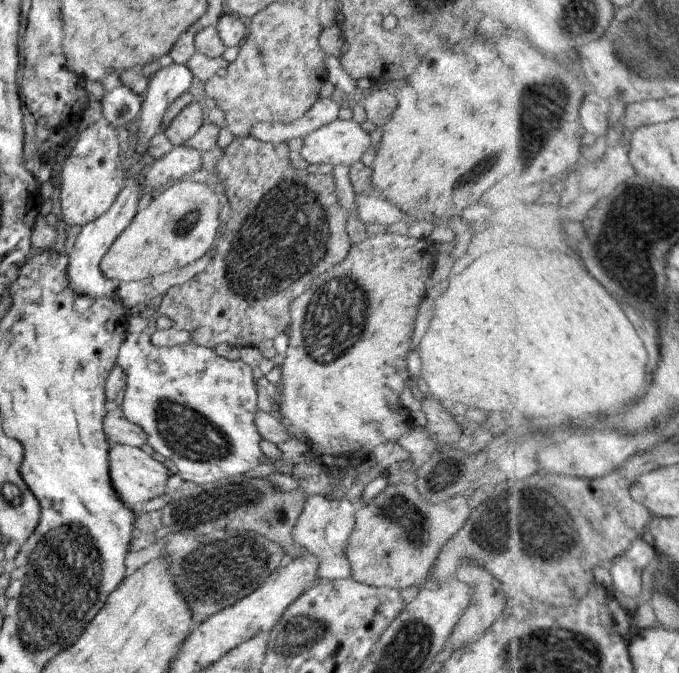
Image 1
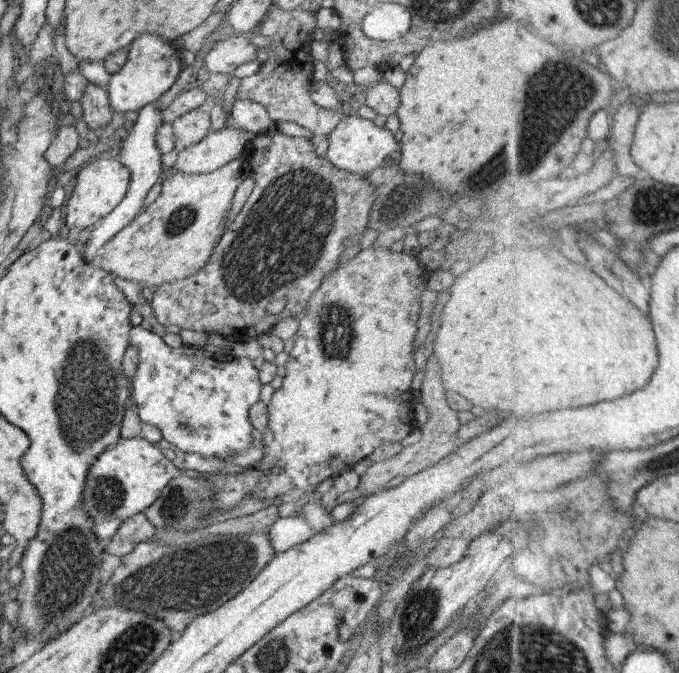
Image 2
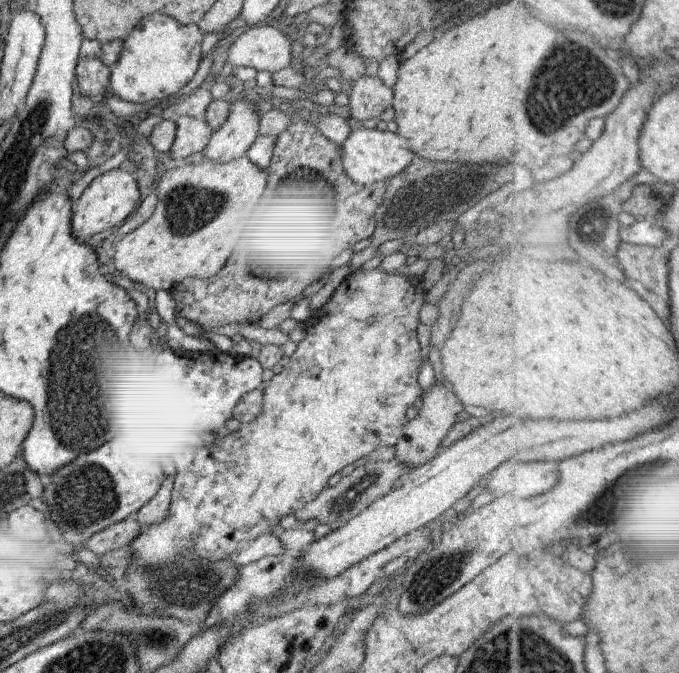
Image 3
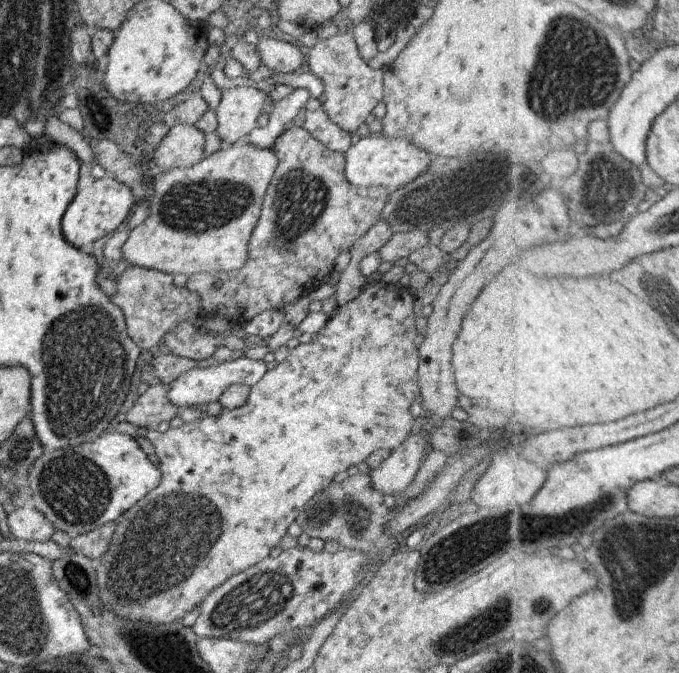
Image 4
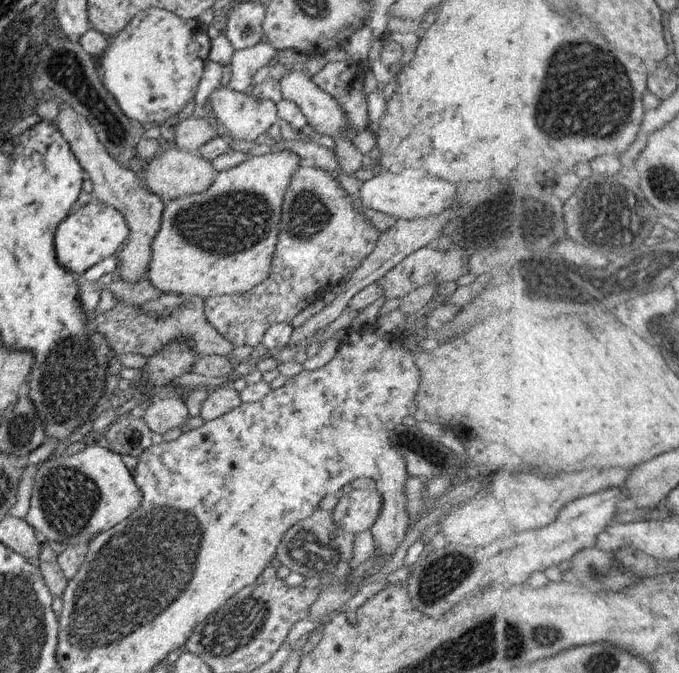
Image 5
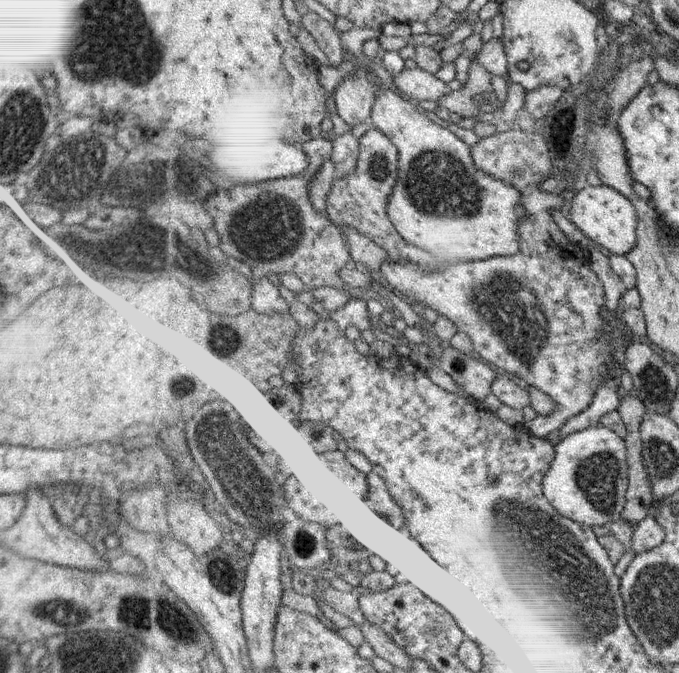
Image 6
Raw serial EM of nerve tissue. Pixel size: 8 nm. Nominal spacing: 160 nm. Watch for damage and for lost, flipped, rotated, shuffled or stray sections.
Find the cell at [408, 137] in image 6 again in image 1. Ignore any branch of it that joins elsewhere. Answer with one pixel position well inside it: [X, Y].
[176, 229]

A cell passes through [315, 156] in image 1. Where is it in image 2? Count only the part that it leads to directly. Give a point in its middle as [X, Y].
[357, 146]

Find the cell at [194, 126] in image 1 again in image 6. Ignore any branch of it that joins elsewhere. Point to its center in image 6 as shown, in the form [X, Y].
[519, 157]

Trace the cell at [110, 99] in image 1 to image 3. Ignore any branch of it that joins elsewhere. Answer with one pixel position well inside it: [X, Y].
[159, 56]

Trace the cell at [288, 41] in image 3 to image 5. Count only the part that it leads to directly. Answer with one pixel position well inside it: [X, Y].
[321, 114]

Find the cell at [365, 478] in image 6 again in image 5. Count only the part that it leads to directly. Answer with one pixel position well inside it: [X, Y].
[357, 511]

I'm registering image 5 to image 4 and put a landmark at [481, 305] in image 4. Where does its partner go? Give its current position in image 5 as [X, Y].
[479, 335]

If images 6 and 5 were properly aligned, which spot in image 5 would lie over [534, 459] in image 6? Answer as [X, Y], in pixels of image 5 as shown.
[140, 480]

